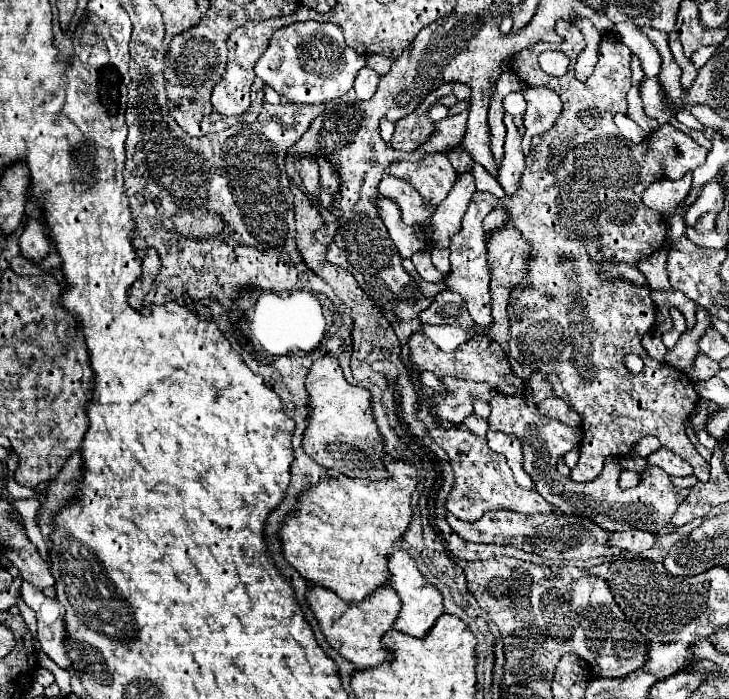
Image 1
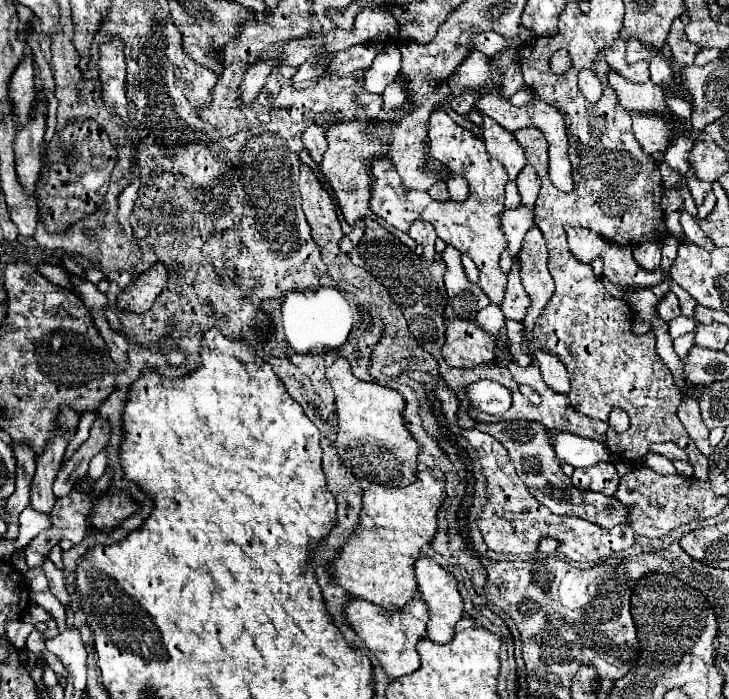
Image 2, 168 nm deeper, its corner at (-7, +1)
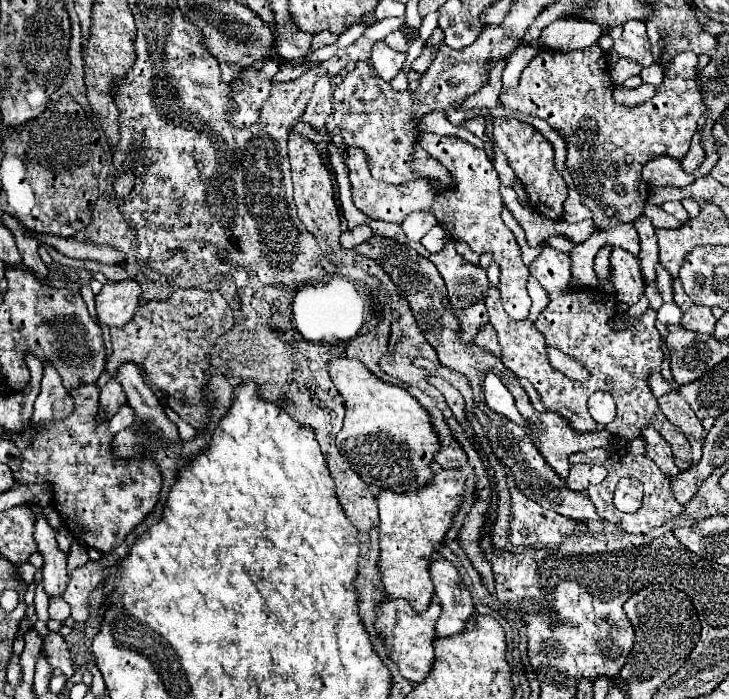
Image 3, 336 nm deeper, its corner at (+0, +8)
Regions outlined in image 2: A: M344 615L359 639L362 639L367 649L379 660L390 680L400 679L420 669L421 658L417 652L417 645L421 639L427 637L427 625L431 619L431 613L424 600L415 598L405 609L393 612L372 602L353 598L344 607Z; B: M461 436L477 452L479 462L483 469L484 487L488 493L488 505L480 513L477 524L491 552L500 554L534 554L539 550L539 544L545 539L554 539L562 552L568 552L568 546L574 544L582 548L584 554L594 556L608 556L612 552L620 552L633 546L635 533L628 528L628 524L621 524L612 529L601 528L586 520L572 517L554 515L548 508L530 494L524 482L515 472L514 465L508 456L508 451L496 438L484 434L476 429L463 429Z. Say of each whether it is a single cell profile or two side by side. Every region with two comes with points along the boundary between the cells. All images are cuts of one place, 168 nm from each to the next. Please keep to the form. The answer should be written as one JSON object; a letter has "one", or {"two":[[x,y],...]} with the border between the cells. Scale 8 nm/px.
{"A":"one","B":"one"}

